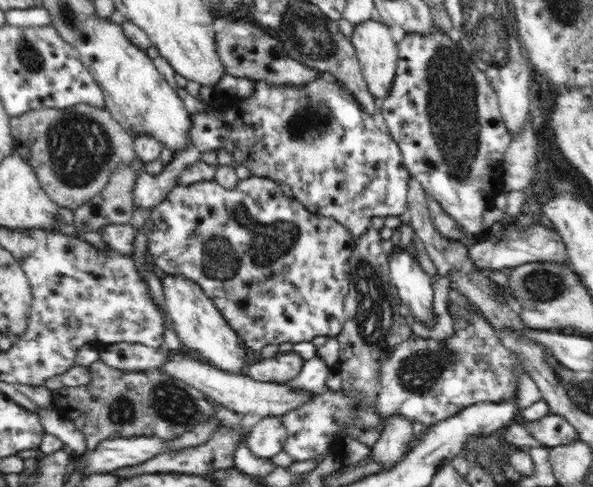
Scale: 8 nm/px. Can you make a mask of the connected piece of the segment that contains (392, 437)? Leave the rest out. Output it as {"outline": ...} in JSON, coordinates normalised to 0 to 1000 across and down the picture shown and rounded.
{"outline":[[[663,850],[649,862],[639,906],[627,918],[634,951],[646,955],[646,967],[663,963],[688,932],[688,916],[695,903],[695,869],[686,858]]]}

